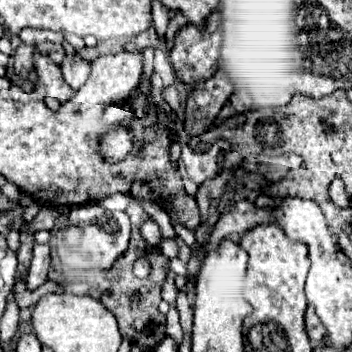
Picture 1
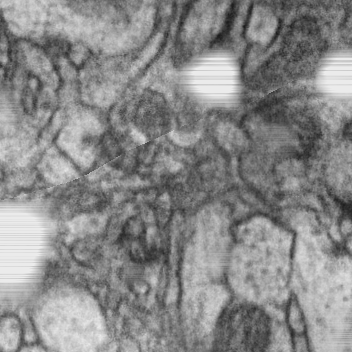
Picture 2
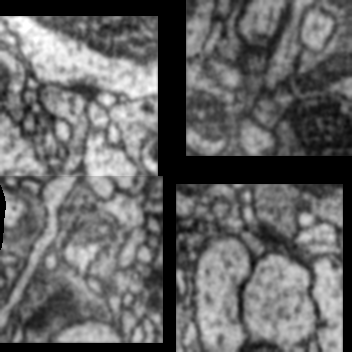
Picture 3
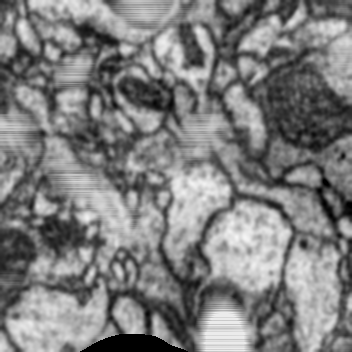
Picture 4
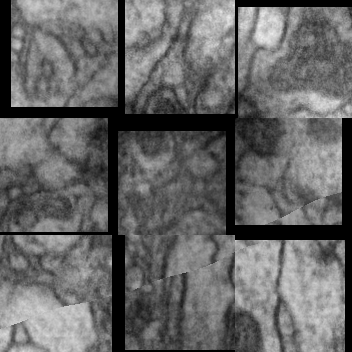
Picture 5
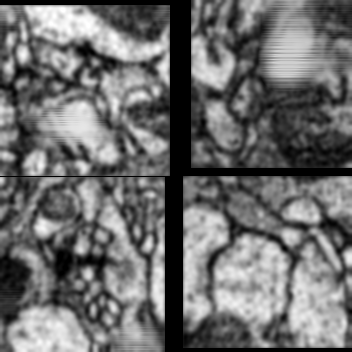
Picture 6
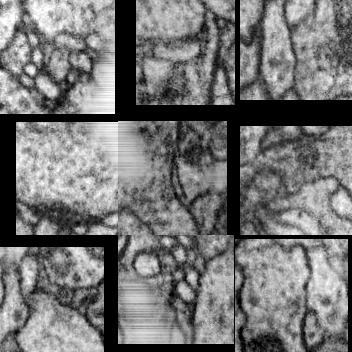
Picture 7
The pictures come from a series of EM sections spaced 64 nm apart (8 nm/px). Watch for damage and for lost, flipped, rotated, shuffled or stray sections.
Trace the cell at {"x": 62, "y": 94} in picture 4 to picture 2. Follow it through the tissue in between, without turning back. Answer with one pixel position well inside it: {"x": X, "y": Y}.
{"x": 80, "y": 139}

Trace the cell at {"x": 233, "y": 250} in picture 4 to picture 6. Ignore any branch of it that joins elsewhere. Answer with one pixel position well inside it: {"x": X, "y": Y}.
{"x": 251, "y": 280}

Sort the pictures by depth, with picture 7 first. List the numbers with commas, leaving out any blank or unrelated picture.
7, 1, 5, 2, 3, 6, 4

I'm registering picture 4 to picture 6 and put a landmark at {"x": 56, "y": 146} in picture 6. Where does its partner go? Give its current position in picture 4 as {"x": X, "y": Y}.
{"x": 52, "y": 122}

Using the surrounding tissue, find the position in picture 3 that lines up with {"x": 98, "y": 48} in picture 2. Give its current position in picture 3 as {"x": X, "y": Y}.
{"x": 127, "y": 89}

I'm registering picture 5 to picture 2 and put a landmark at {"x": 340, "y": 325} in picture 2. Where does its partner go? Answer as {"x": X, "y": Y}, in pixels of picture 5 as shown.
{"x": 329, "y": 331}

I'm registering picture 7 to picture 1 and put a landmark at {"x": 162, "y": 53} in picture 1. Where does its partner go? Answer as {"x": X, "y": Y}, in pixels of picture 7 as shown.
{"x": 215, "y": 58}

